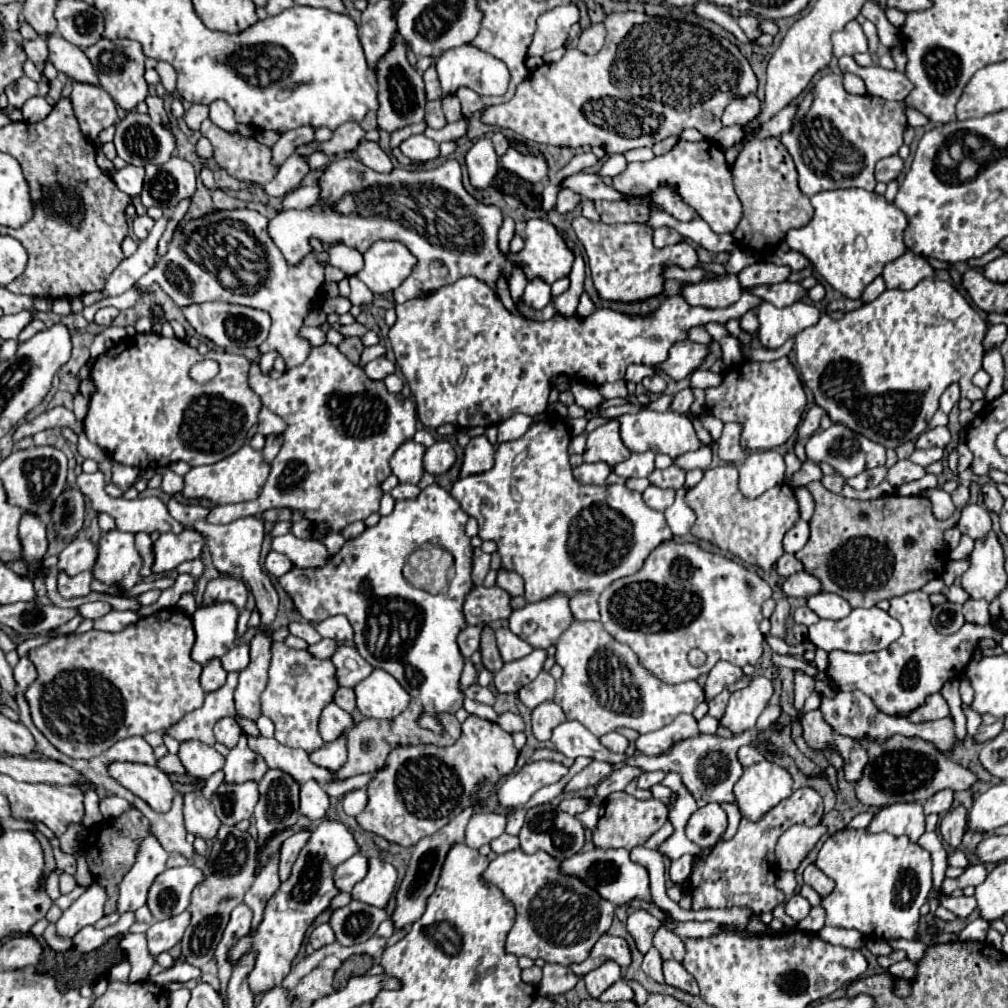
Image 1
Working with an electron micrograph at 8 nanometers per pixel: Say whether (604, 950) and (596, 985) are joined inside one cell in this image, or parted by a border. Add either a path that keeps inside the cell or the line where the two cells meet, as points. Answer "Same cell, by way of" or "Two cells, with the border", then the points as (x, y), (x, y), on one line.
Two cells, with the border (581, 979), (589, 971), (597, 969), (599, 965), (610, 960), (618, 963), (624, 971)

